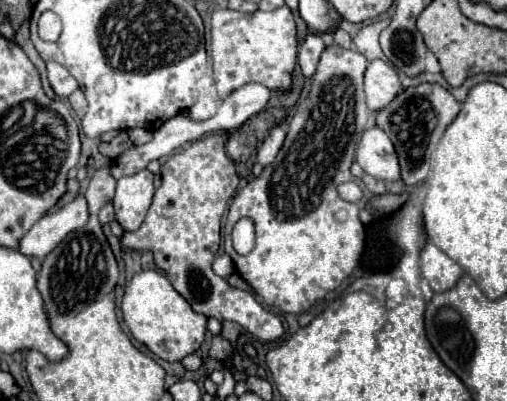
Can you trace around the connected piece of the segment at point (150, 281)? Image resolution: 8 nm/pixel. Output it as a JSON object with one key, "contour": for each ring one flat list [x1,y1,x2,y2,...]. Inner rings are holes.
{"contour":[[141,271,133,275,125,287,121,311,131,335,165,361,181,361,185,355,195,353,201,347,207,331,207,317,195,313,159,271]]}

